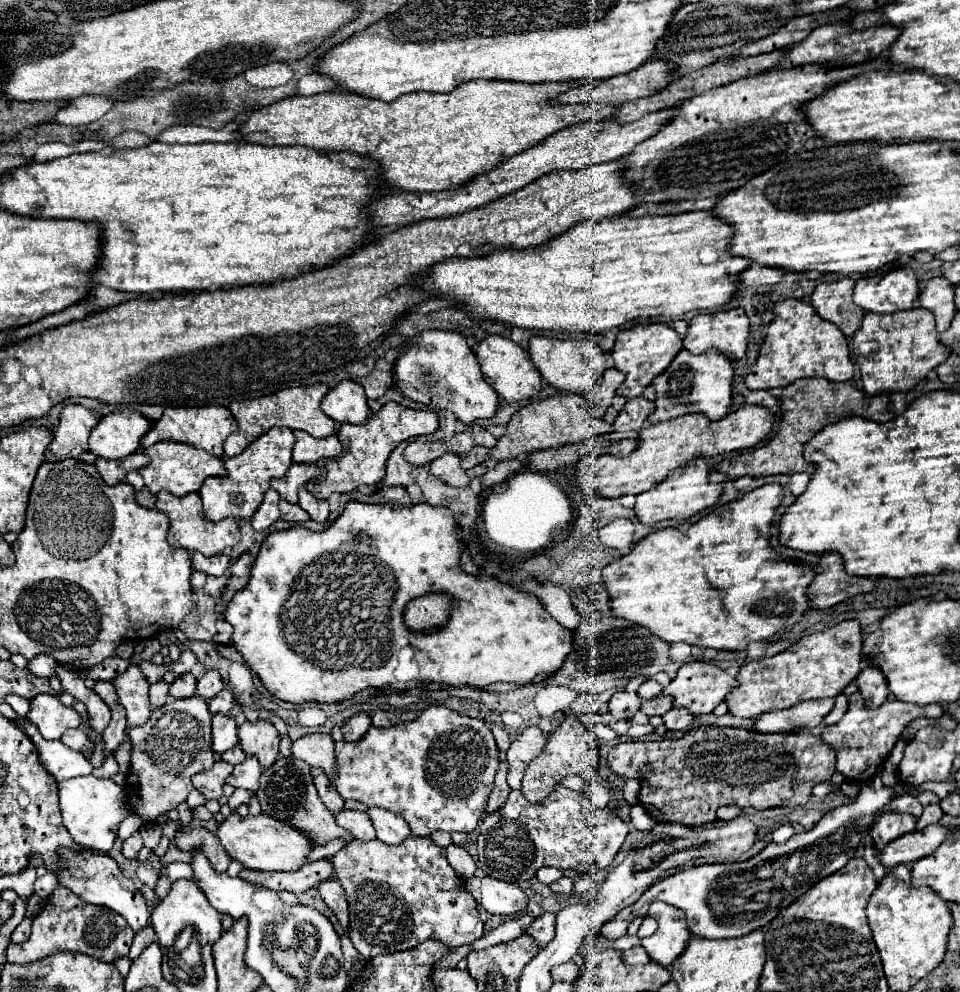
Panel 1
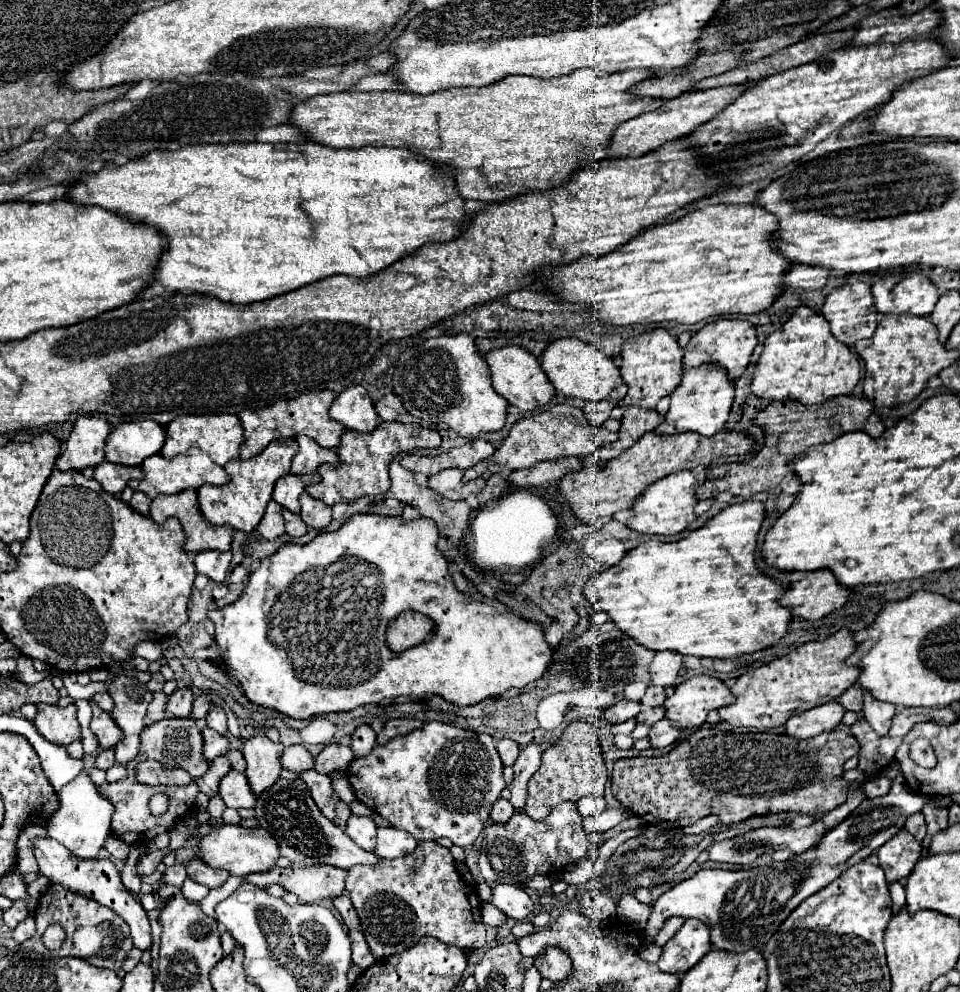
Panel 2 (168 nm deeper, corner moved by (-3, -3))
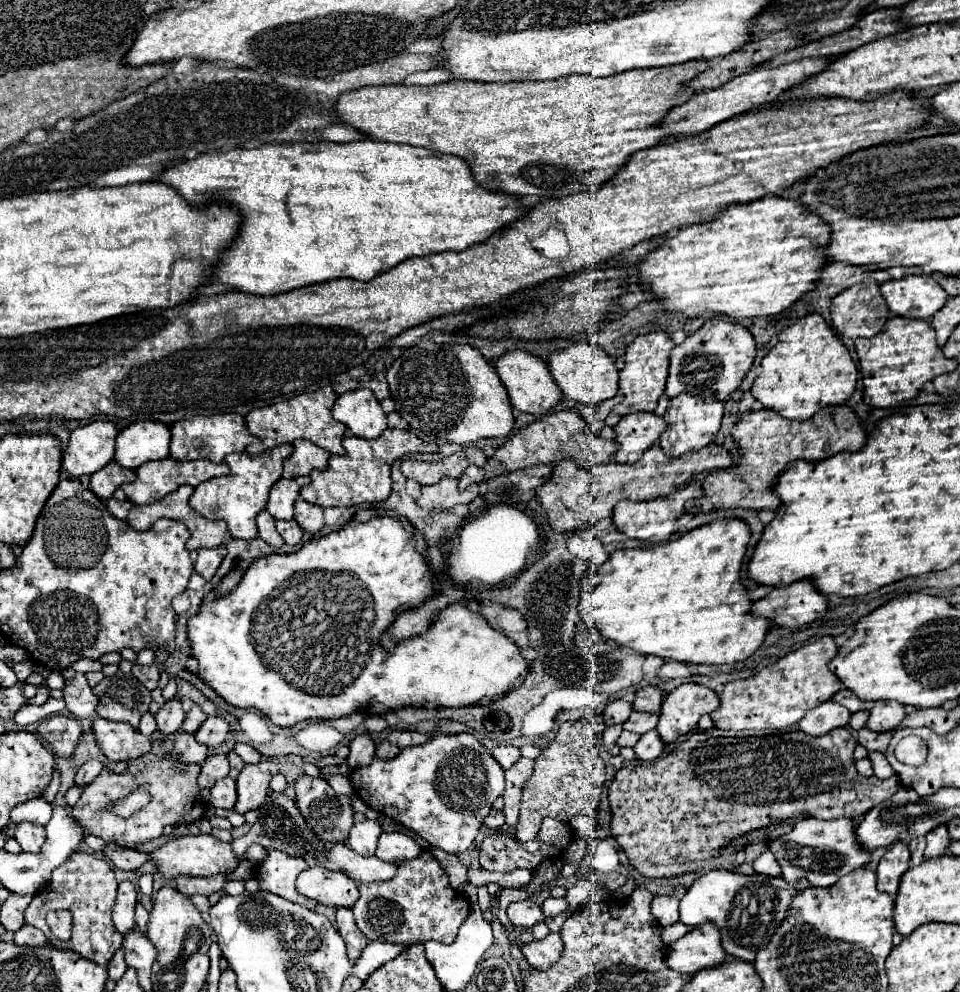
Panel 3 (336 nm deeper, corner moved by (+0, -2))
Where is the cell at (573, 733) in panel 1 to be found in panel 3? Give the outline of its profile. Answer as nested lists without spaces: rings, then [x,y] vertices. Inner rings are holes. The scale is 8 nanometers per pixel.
[[[565,721],[553,743],[541,751],[535,759],[535,771],[523,787],[521,815],[515,831],[515,839],[527,843],[535,839],[541,821],[545,817],[571,821],[575,815],[595,817],[601,805],[601,791],[605,783],[605,763],[601,759],[597,735],[587,721]],[[595,813],[595,815],[593,815]]]

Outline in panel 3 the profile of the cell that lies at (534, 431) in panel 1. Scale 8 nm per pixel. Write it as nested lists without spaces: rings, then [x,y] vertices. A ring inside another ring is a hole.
[[[555,411],[551,415],[545,415],[539,421],[533,421],[525,429],[517,431],[511,439],[507,439],[505,445],[501,445],[495,451],[495,455],[483,467],[471,465],[459,477],[459,489],[463,491],[471,483],[481,483],[481,481],[487,481],[495,475],[511,473],[511,471],[517,471],[517,469],[527,469],[527,467],[533,467],[533,465],[539,465],[539,463],[555,465],[563,459],[571,459],[577,465],[581,465],[583,469],[591,469],[595,465],[611,463],[617,449],[619,449],[619,445],[615,441],[605,441],[605,439],[593,435],[591,429],[587,429],[587,423],[579,413],[575,413],[575,411]]]

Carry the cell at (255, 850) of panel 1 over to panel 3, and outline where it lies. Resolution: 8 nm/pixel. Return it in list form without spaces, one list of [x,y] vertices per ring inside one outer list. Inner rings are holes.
[[[185,835],[185,837],[169,839],[161,847],[153,849],[149,853],[149,859],[155,863],[155,871],[161,873],[165,879],[175,879],[179,875],[187,875],[187,877],[211,877],[215,873],[225,875],[237,865],[231,853],[231,843],[219,841],[213,835]]]

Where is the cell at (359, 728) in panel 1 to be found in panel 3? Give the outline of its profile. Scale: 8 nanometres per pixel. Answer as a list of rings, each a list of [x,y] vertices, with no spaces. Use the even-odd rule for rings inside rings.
[[[357,735],[353,741],[351,741],[351,755],[347,759],[347,765],[351,769],[357,769],[357,767],[363,767],[363,765],[369,765],[375,757],[375,743],[369,735]]]

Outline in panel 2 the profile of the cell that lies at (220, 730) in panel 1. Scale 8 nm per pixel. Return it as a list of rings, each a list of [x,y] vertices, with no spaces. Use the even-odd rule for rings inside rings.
[[[204,726],[202,728],[202,736],[204,736],[204,758],[206,760],[212,762],[214,758],[218,758],[218,756],[228,752],[230,742],[228,742],[228,738],[224,734],[218,734],[218,732],[210,730],[208,726]]]

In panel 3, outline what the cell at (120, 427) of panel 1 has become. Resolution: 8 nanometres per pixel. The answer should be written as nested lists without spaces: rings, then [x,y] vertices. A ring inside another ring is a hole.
[[[159,421],[131,423],[117,435],[115,461],[127,469],[137,469],[147,461],[169,457],[171,429]]]

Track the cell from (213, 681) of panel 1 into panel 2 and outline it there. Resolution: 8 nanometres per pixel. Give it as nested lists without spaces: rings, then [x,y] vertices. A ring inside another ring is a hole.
[[[204,690],[200,696],[194,698],[194,708],[192,708],[192,714],[190,714],[190,716],[194,716],[194,718],[198,720],[198,718],[204,718],[204,716],[208,714],[208,710],[210,710],[210,706],[212,706],[210,694],[212,694],[210,690]]]

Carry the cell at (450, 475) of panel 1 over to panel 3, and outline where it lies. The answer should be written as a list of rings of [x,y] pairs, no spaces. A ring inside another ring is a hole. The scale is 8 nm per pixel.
[[[441,479],[441,483],[421,487],[421,497],[417,505],[423,509],[435,509],[435,511],[445,511],[455,507],[461,501],[455,483],[457,483],[455,479]]]

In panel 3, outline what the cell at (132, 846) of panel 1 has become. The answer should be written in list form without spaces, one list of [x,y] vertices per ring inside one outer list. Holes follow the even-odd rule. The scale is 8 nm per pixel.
[[[129,881],[119,883],[119,893],[113,907],[113,925],[121,935],[127,935],[129,931],[135,929],[135,917],[133,917],[135,905],[137,905],[135,887]]]

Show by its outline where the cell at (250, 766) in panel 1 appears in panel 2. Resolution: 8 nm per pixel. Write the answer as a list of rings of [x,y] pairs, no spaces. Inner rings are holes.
[[[230,770],[220,782],[220,796],[230,808],[254,808],[256,806],[256,794],[250,790],[250,784],[246,782],[246,774],[238,770]]]

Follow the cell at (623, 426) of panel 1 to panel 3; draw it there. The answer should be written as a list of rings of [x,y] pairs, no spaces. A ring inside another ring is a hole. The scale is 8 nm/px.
[[[631,413],[621,417],[615,427],[615,441],[619,445],[615,461],[623,465],[639,461],[639,457],[655,445],[663,429],[667,429],[667,425],[663,417],[655,413]]]

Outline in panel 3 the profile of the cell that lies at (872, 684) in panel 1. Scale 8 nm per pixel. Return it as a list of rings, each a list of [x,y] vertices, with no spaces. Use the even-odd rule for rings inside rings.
[[[877,701],[877,703],[873,703],[873,709],[871,709],[871,715],[867,721],[867,729],[875,731],[875,733],[885,733],[885,731],[897,729],[901,725],[903,717],[905,717],[905,711],[903,711],[901,703]]]

